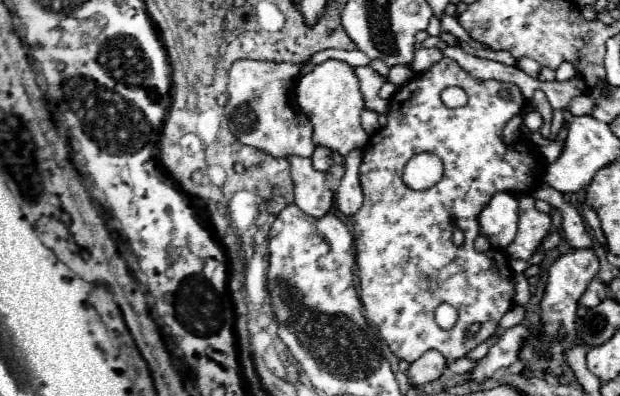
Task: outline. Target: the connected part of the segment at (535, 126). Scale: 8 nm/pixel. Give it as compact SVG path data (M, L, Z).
M529 111L529 113L525 113L525 127L529 127L531 133L539 131L541 125L543 125L543 119L541 119L541 115L539 115L537 111Z

